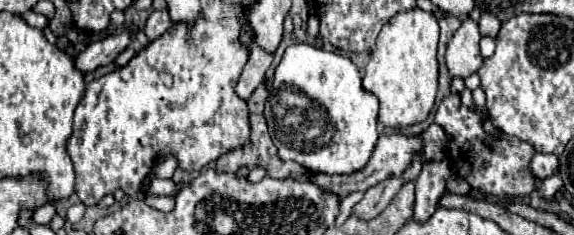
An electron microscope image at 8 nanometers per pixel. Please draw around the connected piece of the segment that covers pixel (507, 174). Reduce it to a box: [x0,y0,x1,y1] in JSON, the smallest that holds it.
[434,95,536,199]

